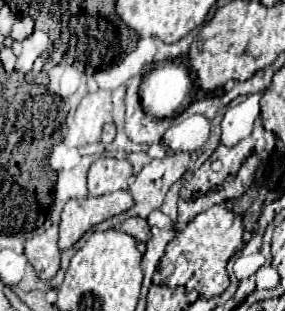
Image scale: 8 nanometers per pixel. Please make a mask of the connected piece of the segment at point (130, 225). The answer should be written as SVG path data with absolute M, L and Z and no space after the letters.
M129 218L125 220L121 226L119 226L121 232L133 236L137 242L147 242L151 238L151 230L149 230L149 224L147 220L143 218Z

